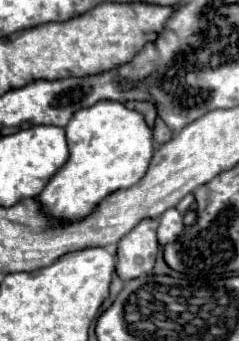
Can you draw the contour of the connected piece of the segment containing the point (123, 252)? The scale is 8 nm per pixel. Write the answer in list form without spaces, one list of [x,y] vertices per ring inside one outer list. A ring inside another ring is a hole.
[[[146,218],[118,242],[116,272],[122,280],[144,276],[154,268],[158,254],[156,228],[158,218]]]

